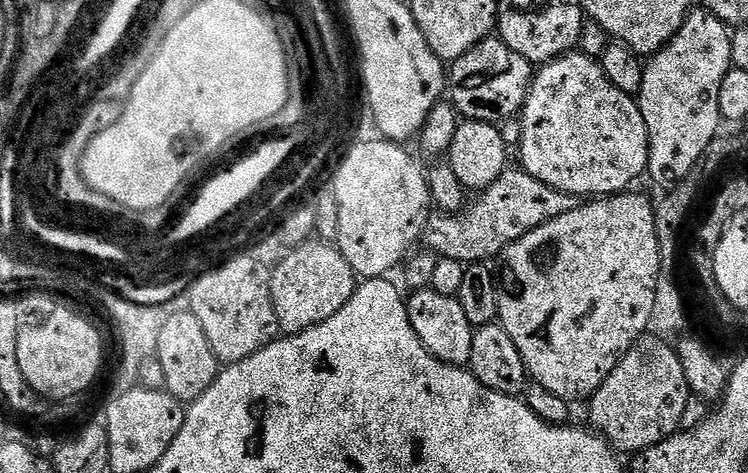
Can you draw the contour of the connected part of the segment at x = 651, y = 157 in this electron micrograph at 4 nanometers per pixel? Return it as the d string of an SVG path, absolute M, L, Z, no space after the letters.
M700 6L688 13L688 17L684 19L684 24L678 30L678 34L674 37L665 48L660 49L644 64L644 77L642 78L642 86L638 93L638 103L642 110L642 118L646 122L646 130L648 131L648 170L647 175L653 176L660 184L670 184L668 186L676 186L680 181L686 179L691 171L695 168L695 163L702 158L703 152L710 146L713 139L718 136L721 131L722 117L720 115L720 107L718 106L718 92L722 90L722 78L726 78L726 74L732 67L732 55L730 54L730 46L732 45L732 33L729 25L718 19L713 12L709 12L707 8Z

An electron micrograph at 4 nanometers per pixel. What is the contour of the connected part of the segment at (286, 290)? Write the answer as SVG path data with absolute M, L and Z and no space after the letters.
M309 238L295 245L292 253L282 257L280 265L271 269L274 310L284 336L296 336L307 328L326 322L326 318L338 314L338 310L350 302L358 287L358 273L339 247L316 239Z

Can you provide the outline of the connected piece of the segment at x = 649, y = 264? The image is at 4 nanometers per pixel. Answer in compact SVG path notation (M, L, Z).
M629 190L626 192L619 193L615 196L609 196L607 198L596 198L591 202L581 203L580 208L570 210L569 213L564 213L560 217L555 217L553 220L547 221L545 224L538 226L536 229L530 230L526 233L524 237L518 238L514 241L507 249L502 253L502 261L504 260L504 284L502 280L502 291L498 296L498 320L499 323L504 325L505 330L510 334L510 338L518 346L518 350L522 354L524 359L524 365L528 367L529 377L534 381L540 380L540 384L548 392L553 392L556 396L569 396L570 399L576 400L579 396L584 396L584 398L591 397L592 393L596 392L600 388L600 384L606 379L612 371L616 368L616 364L620 359L624 357L625 352L636 343L637 340L641 339L649 331L649 324L651 322L651 315L654 312L654 304L657 302L656 297L656 287L658 286L658 280L660 276L660 254L659 254L659 242L658 234L655 228L656 220L656 208L654 204L647 200L644 196L639 196L636 190Z

